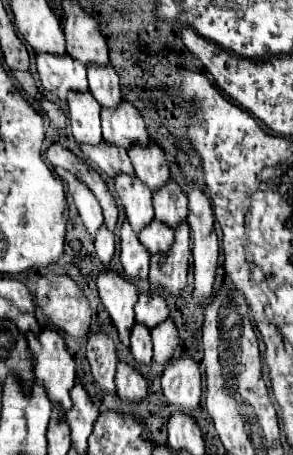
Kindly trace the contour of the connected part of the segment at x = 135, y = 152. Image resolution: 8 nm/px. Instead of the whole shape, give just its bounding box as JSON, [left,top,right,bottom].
[129,141,169,193]

